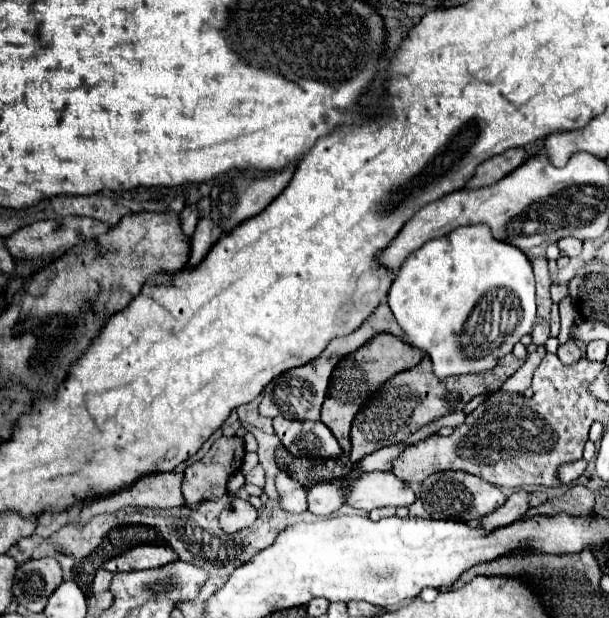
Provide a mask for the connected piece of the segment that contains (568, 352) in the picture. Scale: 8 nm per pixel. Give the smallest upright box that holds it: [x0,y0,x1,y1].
[559,327,583,365]

